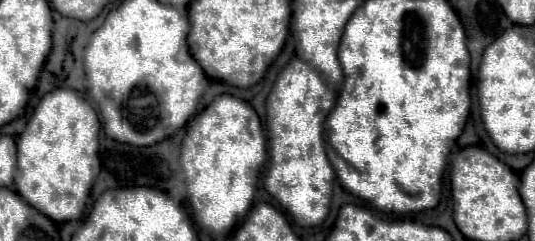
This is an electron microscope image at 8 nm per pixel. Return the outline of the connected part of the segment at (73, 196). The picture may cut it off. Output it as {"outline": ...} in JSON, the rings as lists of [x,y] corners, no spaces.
{"outline":[[[53,89],[41,97],[25,131],[17,137],[17,193],[37,211],[61,223],[83,215],[91,185],[99,175],[99,119],[73,89]]]}

